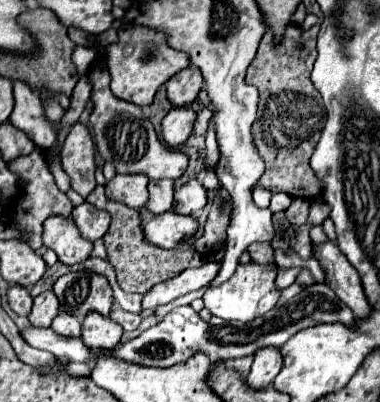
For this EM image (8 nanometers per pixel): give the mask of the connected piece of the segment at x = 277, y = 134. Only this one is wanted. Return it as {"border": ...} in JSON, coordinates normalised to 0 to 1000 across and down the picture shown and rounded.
{"border":[[[758,60],[742,104],[721,104],[716,80],[695,85],[679,134],[647,174],[647,209],[674,214],[684,229],[679,289],[663,308],[663,348],[700,408],[700,423],[684,438],[679,463],[800,498],[821,498],[847,483],[847,453],[816,418],[821,378],[858,303],[853,254],[816,199],[816,174],[832,149],[837,75],[842,65],[795,75],[789,65]]]}

